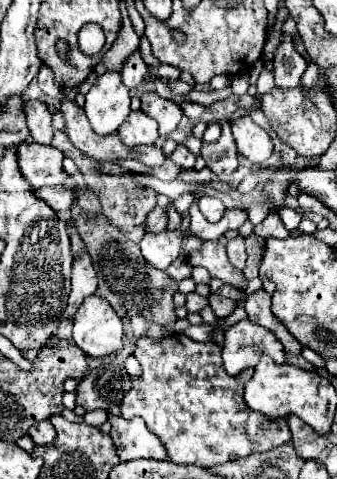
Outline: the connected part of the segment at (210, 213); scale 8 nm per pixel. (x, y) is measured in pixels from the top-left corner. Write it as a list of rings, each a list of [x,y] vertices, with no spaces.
[[[203,196],[203,198],[199,198],[197,204],[199,204],[201,214],[203,214],[209,222],[221,220],[221,216],[223,216],[223,212],[225,212],[223,202],[221,202],[219,198],[215,198],[215,196]]]

